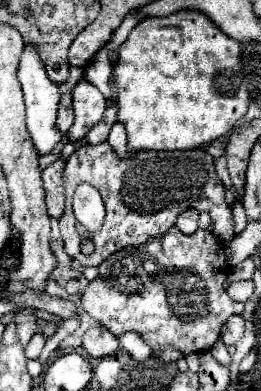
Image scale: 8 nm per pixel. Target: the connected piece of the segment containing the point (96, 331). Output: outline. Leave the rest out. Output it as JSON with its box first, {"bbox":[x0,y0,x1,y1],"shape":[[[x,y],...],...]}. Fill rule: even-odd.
{"bbox":[84,327,118,357],"shape":[[[92,327],[84,335],[84,349],[92,357],[106,357],[118,349],[118,337],[112,335],[106,327]]]}

